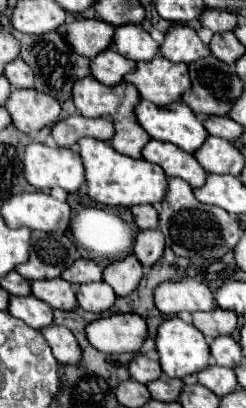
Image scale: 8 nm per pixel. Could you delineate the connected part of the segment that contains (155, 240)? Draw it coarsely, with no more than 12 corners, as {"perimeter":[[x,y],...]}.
{"perimeter":[[160,229],[138,231],[134,255],[152,267],[164,253]]}

